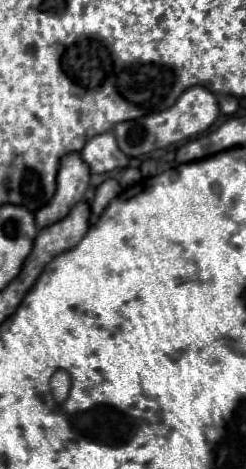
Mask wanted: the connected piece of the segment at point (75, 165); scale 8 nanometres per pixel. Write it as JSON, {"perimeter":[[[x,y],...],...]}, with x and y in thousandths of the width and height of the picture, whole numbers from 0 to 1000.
{"perimeter":[[[272,326],[240,343],[240,369],[232,369],[232,403],[207,424],[207,433],[175,437],[150,454],[150,480],[183,484],[240,467],[256,467],[305,433],[321,433],[346,420],[346,407],[362,399],[362,356],[337,348],[321,326]]]}

